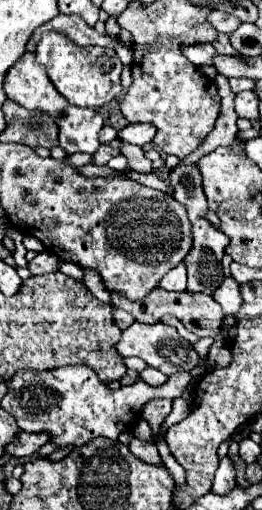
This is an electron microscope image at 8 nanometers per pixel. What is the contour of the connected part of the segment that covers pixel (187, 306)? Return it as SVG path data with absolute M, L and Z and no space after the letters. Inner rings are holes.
M155 288L141 302L129 302L125 296L117 296L117 294L111 294L111 298L113 298L115 308L127 310L137 322L153 324L153 322L161 322L165 316L175 316L187 330L191 330L199 338L201 336L215 336L223 328L223 320L225 320L225 314L223 314L221 306L209 294L189 294L189 292L173 294L173 292L167 292L167 290Z

